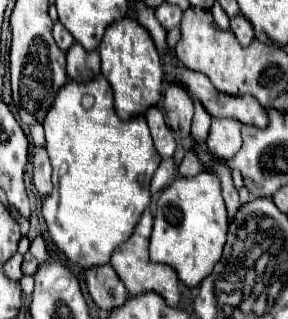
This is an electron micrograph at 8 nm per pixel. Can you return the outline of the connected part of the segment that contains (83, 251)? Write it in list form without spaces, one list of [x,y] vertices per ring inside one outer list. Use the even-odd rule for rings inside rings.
[[[99,75],[95,81],[91,81],[91,83],[73,83],[73,81],[69,81],[65,87],[61,87],[61,91],[57,93],[57,99],[53,101],[53,107],[47,111],[47,115],[45,115],[45,121],[43,121],[43,127],[45,127],[45,137],[47,137],[47,153],[49,153],[49,159],[51,159],[51,165],[53,165],[53,171],[57,169],[59,171],[59,209],[57,209],[57,213],[53,213],[53,217],[49,219],[49,211],[43,211],[43,202],[42,202],[42,214],[47,221],[47,227],[49,227],[49,235],[51,235],[51,239],[55,241],[55,245],[67,255],[67,259],[71,261],[71,263],[77,263],[79,267],[83,267],[83,269],[89,269],[89,267],[99,267],[99,265],[107,265],[109,263],[109,259],[111,259],[111,253],[113,253],[113,249],[115,247],[119,247],[121,243],[125,243],[129,237],[131,237],[131,233],[133,233],[133,229],[135,229],[135,225],[137,225],[137,221],[141,219],[141,213],[143,213],[143,209],[149,205],[149,201],[151,201],[151,191],[149,191],[149,183],[151,183],[151,177],[153,177],[153,173],[155,173],[155,169],[159,167],[159,163],[161,163],[161,157],[159,157],[159,153],[155,151],[155,147],[153,147],[153,141],[151,141],[151,133],[149,133],[149,127],[147,127],[147,123],[145,123],[145,119],[143,117],[133,117],[133,119],[129,119],[129,121],[121,121],[119,117],[117,117],[117,113],[115,113],[115,109],[113,109],[113,93],[111,93],[111,87],[109,87],[109,83],[103,79],[103,75]],[[85,97],[93,97],[93,105],[89,105],[89,107],[85,107],[83,105],[83,99]]]

